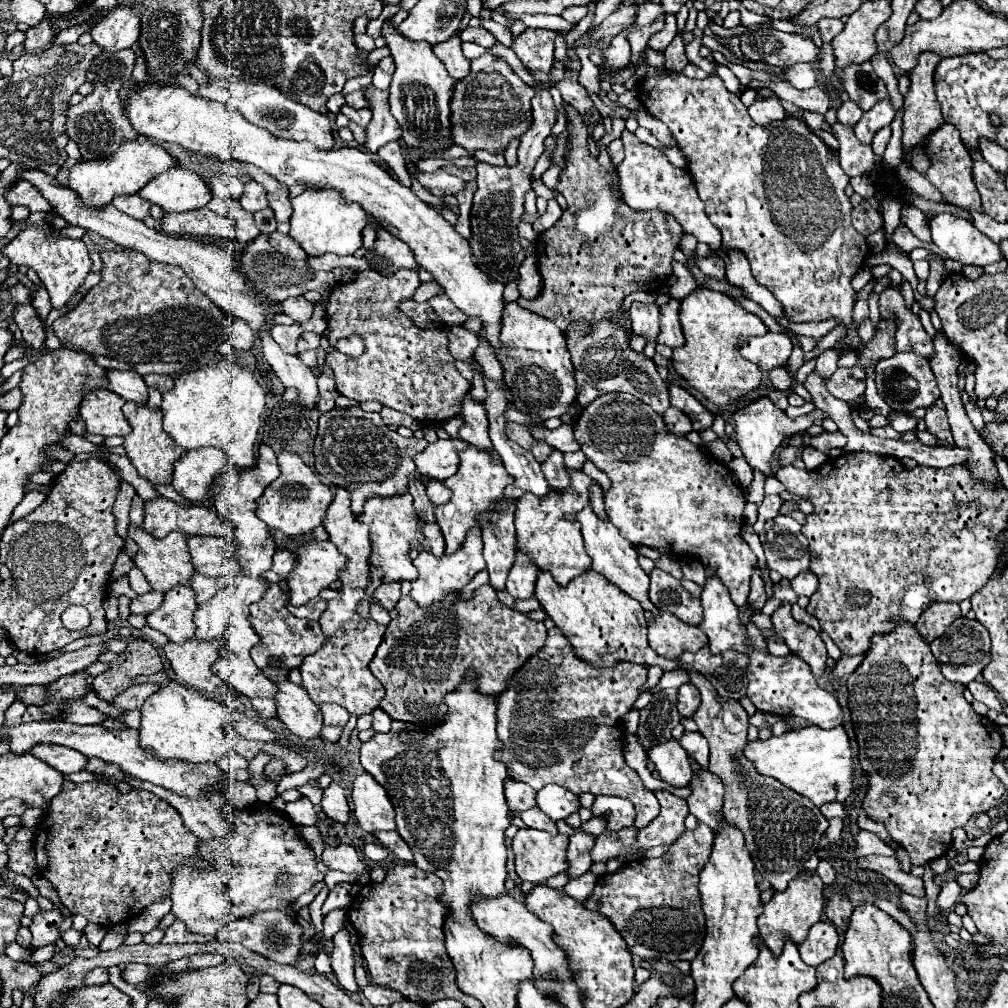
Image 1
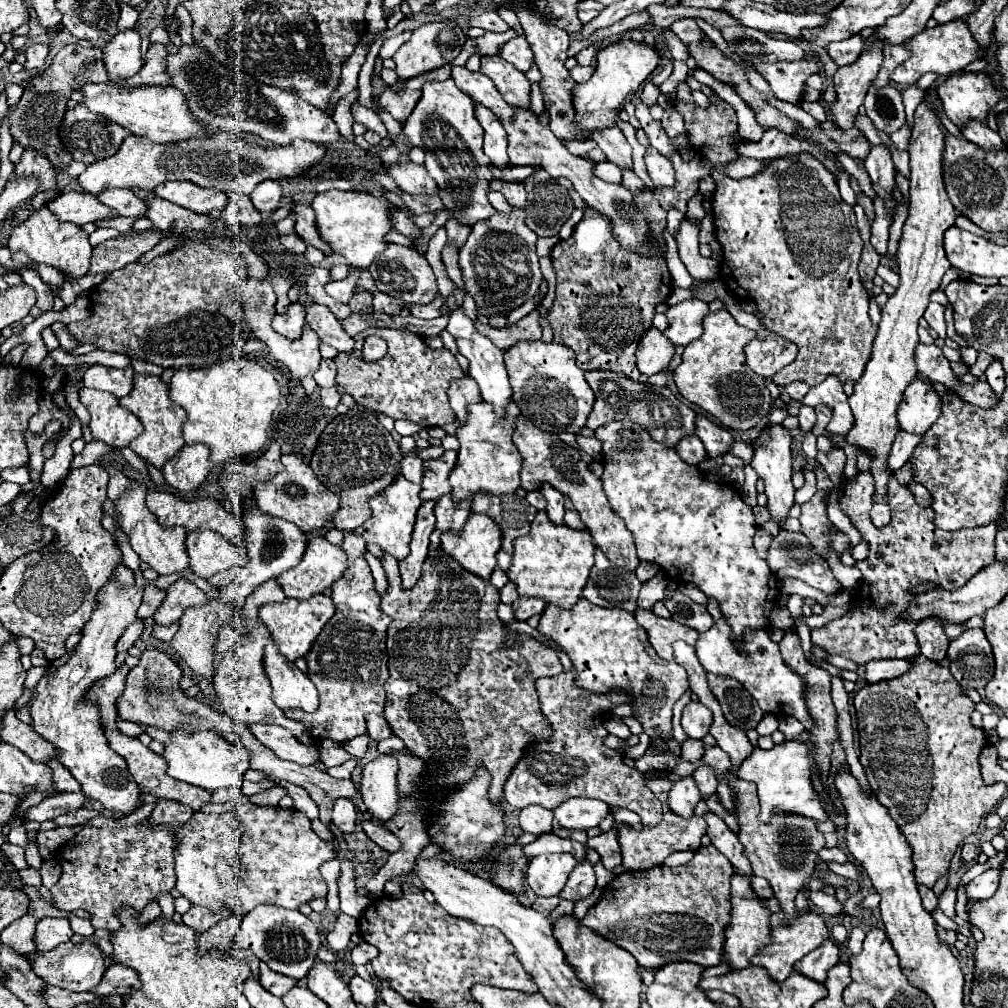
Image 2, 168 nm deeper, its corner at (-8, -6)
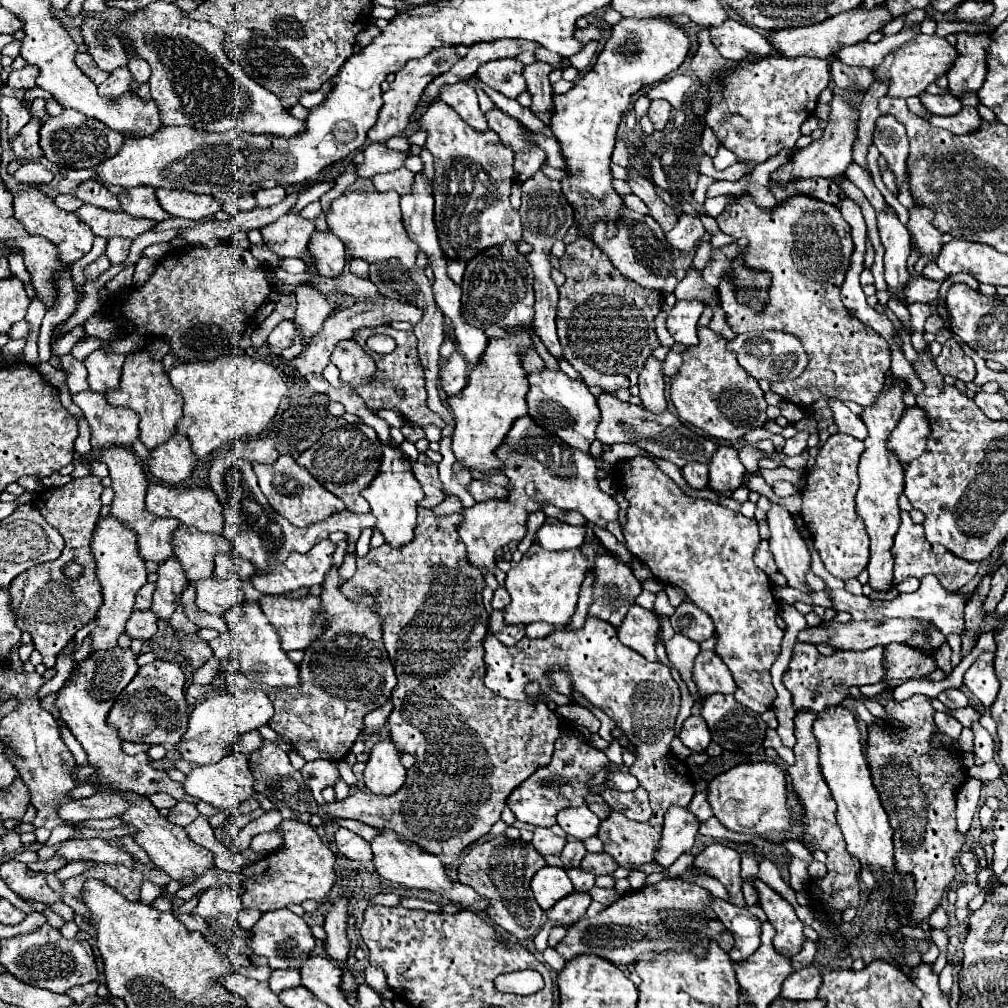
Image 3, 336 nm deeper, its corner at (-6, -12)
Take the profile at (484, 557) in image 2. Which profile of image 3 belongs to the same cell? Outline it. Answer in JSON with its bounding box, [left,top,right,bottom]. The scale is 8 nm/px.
[458,416,618,572]

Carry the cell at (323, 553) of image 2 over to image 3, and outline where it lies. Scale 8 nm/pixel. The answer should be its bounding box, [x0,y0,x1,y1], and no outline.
[252,540,336,594]

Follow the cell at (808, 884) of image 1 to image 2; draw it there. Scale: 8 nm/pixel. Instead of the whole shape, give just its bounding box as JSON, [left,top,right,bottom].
[750,912,828,982]

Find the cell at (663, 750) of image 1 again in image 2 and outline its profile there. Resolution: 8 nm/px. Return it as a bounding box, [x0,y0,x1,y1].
[668,776,700,818]

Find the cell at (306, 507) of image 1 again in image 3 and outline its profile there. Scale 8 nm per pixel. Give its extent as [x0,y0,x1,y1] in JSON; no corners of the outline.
[252,454,346,528]

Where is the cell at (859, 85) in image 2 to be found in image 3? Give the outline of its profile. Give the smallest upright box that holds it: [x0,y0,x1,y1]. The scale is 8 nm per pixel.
[772,88,864,184]

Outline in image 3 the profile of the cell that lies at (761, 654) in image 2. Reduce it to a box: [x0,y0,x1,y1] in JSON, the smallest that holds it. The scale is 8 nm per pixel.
[692,650,736,694]

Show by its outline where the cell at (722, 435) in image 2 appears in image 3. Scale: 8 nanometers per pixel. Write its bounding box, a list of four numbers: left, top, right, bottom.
[708,446,744,496]

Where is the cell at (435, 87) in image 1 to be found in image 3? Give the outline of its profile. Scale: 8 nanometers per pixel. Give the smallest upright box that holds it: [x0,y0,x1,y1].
[418,100,522,260]

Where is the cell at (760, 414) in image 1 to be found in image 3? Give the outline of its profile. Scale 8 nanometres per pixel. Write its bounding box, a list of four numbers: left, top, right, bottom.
[768,502,810,592]

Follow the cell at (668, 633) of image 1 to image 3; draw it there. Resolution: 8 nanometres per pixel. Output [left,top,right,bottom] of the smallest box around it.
[618,606,660,662]

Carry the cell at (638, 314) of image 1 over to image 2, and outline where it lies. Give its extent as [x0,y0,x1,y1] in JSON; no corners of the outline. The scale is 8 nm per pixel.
[636,328,674,376]

